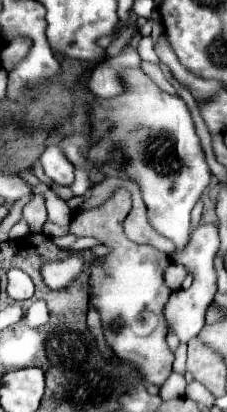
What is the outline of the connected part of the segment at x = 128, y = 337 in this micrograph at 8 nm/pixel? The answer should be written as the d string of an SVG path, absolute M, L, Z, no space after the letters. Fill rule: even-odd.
M117 187L117 191L99 207L77 211L69 225L69 235L93 237L109 249L105 257L95 259L89 267L91 305L101 317L105 341L111 347L113 355L139 371L145 381L163 385L171 375L173 363L173 353L165 343L167 321L163 317L163 305L169 297L169 287L163 281L163 271L169 265L169 257L151 245L139 245L125 237L123 221L129 211L131 193L125 187Z

